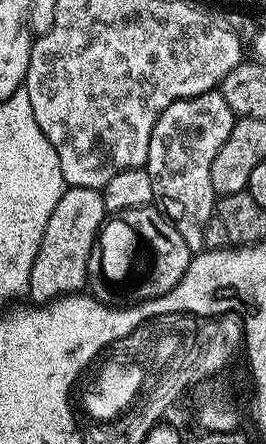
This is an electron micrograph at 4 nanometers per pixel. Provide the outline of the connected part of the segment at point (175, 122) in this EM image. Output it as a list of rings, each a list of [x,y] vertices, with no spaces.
[[[213,90],[166,106],[150,134],[146,171],[154,186],[155,203],[194,254],[205,251],[206,222],[216,211],[218,197],[214,182],[210,182],[210,166],[218,150],[222,150],[222,142],[230,138],[230,130],[237,119],[224,95]]]

